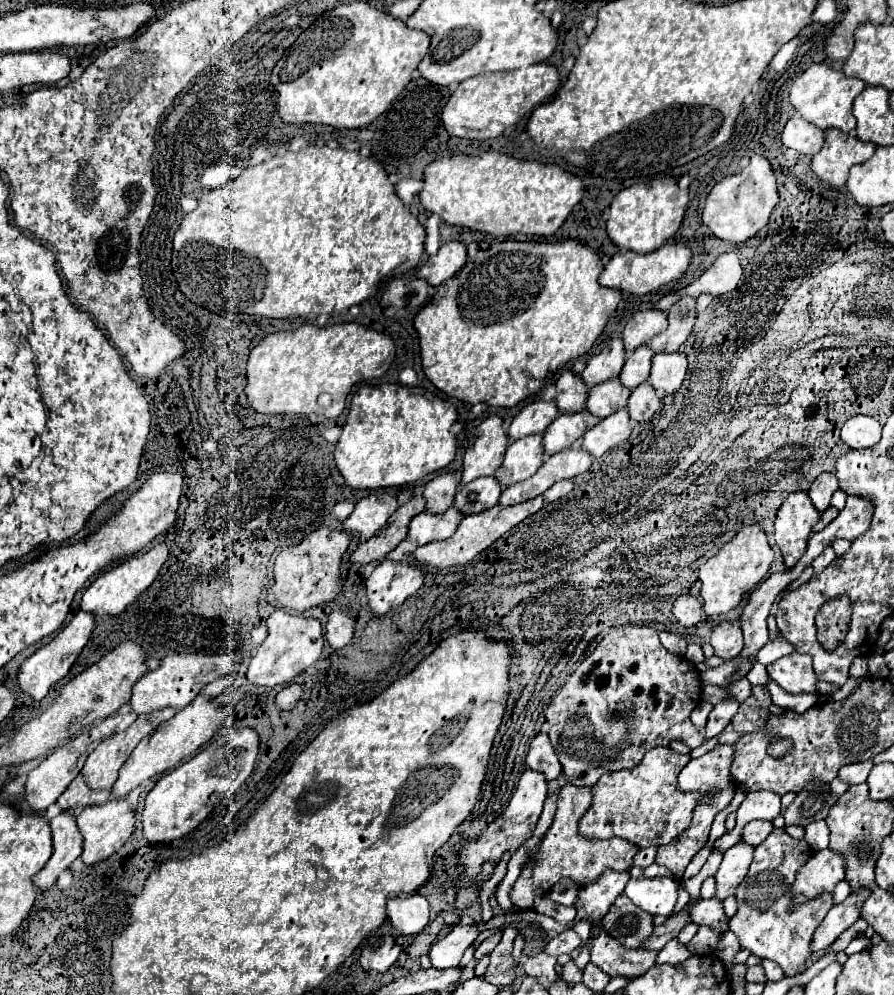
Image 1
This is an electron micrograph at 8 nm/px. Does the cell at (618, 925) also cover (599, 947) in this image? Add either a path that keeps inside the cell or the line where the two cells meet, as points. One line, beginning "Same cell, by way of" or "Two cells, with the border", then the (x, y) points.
Two cells, with the border (599, 929), (604, 930), (610, 937), (616, 938), (616, 941), (619, 941), (620, 945), (623, 945), (627, 950), (644, 949)

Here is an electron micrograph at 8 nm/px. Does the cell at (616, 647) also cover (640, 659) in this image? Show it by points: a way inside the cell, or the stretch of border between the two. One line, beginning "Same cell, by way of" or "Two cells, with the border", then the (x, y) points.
Same cell, by way of (627, 656)

